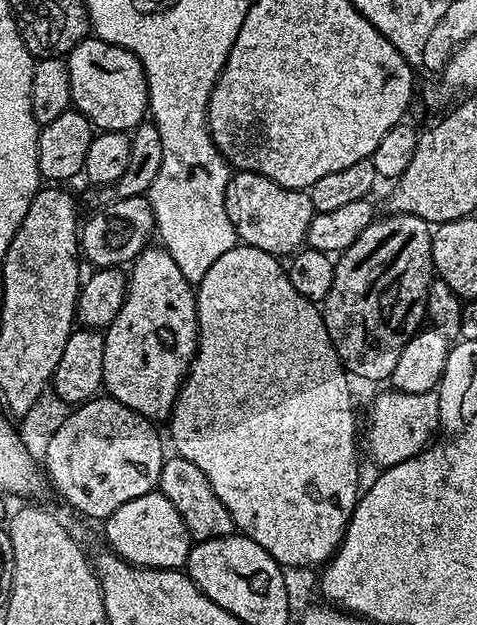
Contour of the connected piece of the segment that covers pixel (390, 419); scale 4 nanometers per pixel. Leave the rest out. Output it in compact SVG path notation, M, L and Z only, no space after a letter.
M392 388L386 391L374 400L373 411L369 414L369 458L377 468L403 464L403 460L430 445L439 430L439 400L436 393L404 394Z

